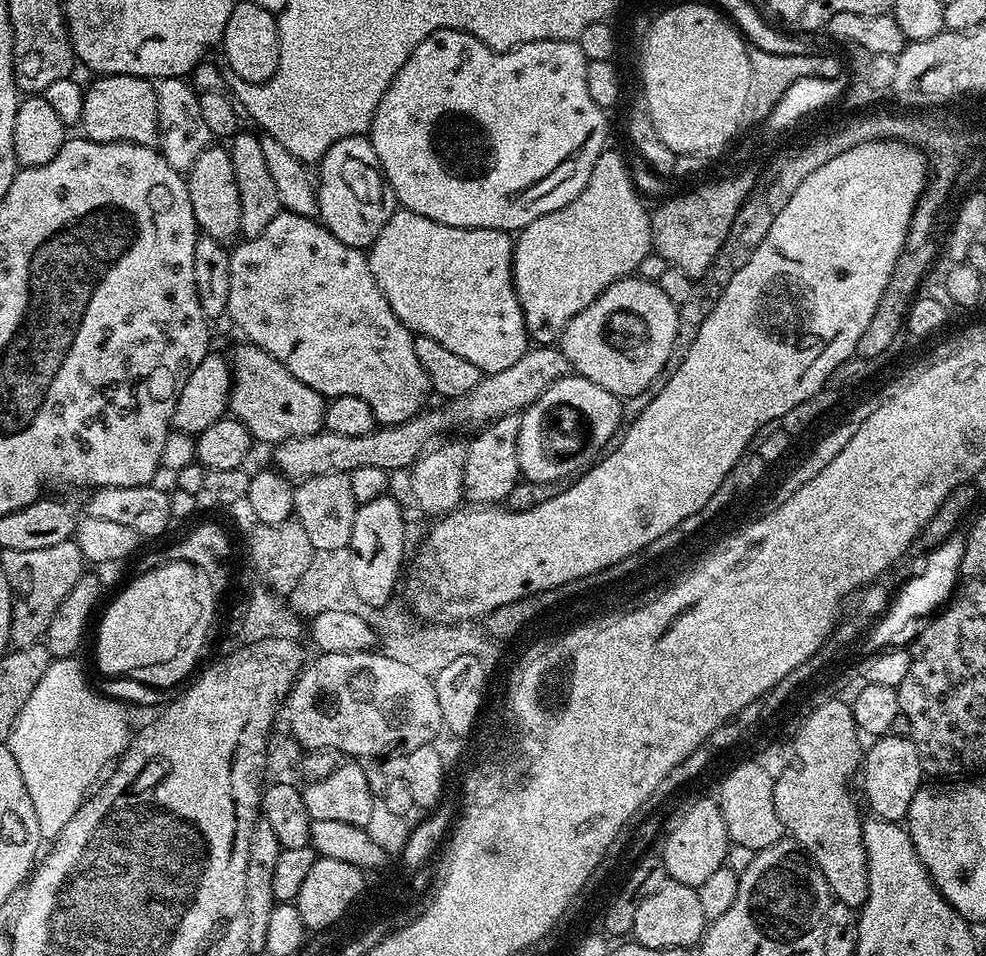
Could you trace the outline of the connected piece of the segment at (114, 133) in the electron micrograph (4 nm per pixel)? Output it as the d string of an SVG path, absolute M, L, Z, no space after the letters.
M118 74L117 76L96 76L93 79L93 84L90 83L84 89L84 101L82 102L82 118L79 122L79 127L81 129L84 128L83 135L87 137L89 140L93 140L94 142L122 142L123 144L141 144L142 146L146 146L147 148L156 148L160 142L160 119L158 118L158 98L156 97L156 84L151 80L145 80L142 76L127 76L126 74Z

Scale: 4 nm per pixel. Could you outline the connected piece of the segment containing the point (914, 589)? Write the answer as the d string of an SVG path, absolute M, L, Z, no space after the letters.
M962 530L952 532L946 542L939 544L934 551L925 555L919 570L913 573L911 579L907 580L903 587L897 589L889 603L888 610L868 630L862 642L865 653L874 654L885 648L903 645L905 641L900 634L910 622L933 615L953 597L956 582L962 574L960 568L966 548L966 536L967 533Z

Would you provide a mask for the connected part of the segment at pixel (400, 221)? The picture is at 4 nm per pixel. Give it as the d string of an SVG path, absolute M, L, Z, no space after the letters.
M400 208L382 226L382 234L378 234L366 255L378 290L386 294L390 310L394 310L409 332L442 342L446 350L466 358L466 362L474 362L482 374L487 374L514 366L530 347L522 306L512 285L513 247L513 237L502 230L446 226L414 214L409 208Z

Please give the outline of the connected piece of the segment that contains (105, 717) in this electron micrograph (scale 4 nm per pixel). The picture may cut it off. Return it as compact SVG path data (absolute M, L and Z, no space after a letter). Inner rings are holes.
M56 658L50 666L46 666L46 674L42 674L26 706L22 706L22 714L18 714L18 722L14 722L14 730L6 745L10 754L14 754L14 762L18 762L22 782L26 782L26 794L30 794L40 836L60 832L60 824L72 816L72 808L76 808L76 800L80 800L84 784L88 784L88 780L96 776L96 768L119 752L124 744L124 712L116 708L116 700L97 691L78 661L76 658Z

